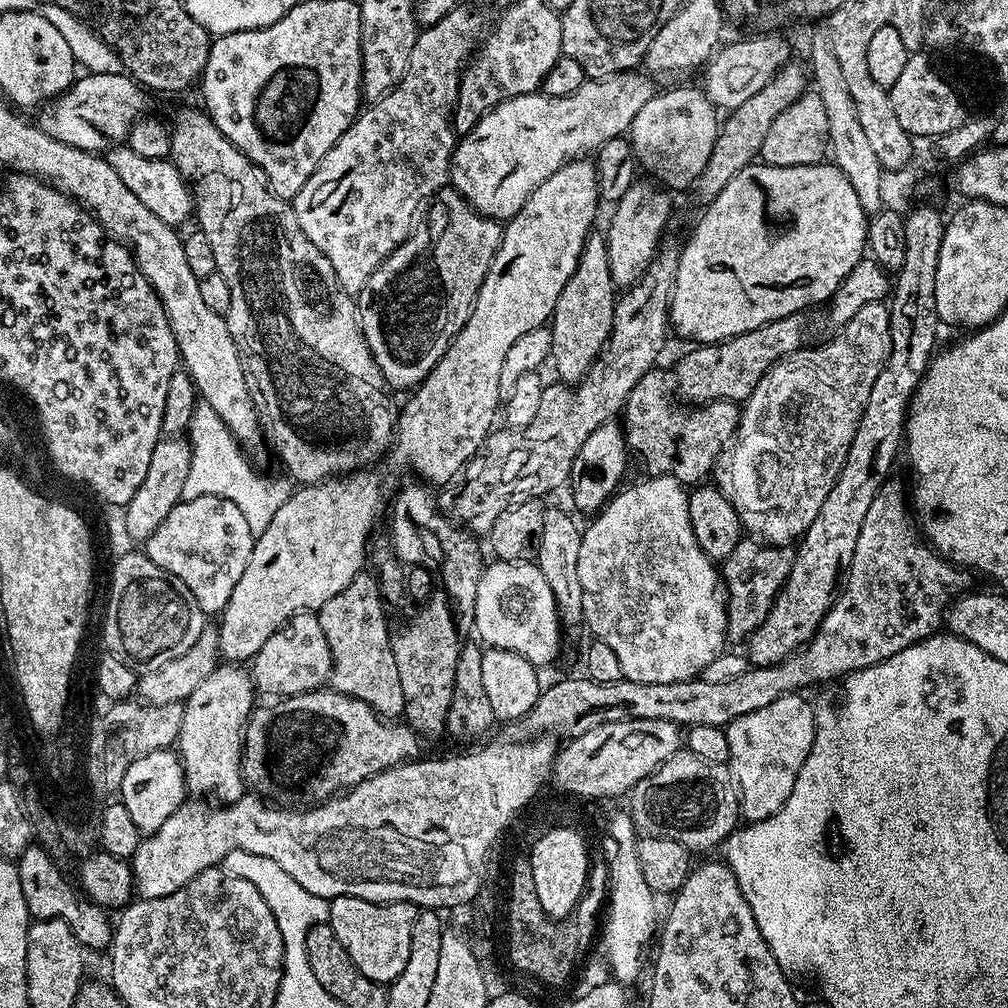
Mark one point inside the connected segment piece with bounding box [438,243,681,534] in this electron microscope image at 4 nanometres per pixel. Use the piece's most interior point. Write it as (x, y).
(540, 457)

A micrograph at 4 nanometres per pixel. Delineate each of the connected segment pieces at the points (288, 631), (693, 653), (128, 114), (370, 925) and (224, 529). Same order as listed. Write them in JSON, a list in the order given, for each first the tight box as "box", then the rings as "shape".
[{"box":[250,611,332,698],"shape":[[[315,611],[300,612],[292,616],[270,638],[266,638],[266,646],[258,650],[258,654],[250,661],[250,675],[257,693],[268,695],[268,698],[283,698],[297,696],[303,692],[315,692],[320,684],[329,679],[332,674],[332,651],[326,642],[326,634],[322,634],[322,622]]]},{"box":[578,476,728,682],"shape":[[[648,476],[637,484],[621,487],[616,495],[595,513],[593,522],[589,528],[582,532],[581,550],[578,553],[578,577],[582,588],[582,610],[584,611],[583,623],[593,632],[599,643],[610,646],[614,650],[618,662],[622,665],[622,674],[625,680],[630,682],[682,682],[683,680],[695,680],[703,673],[710,662],[718,654],[721,647],[722,630],[728,621],[728,609],[725,597],[722,595],[722,576],[717,565],[698,546],[698,538],[694,538],[694,530],[690,526],[690,506],[688,505],[688,492],[685,485],[677,482],[672,476]]]},{"box":[38,72,145,153],"shape":[[[89,72],[73,80],[65,92],[50,99],[39,109],[38,126],[50,138],[66,142],[78,150],[107,153],[108,149],[123,145],[132,125],[145,115],[145,89],[124,72],[118,74],[94,74]]]},{"box":[327,896,417,986],"shape":[[[336,896],[328,905],[327,923],[332,925],[338,942],[346,946],[346,954],[350,954],[354,966],[358,966],[358,970],[375,984],[387,986],[402,974],[402,970],[406,970],[417,915],[417,905],[407,904],[405,900],[377,902]]]},{"box":[146,496,254,614],"shape":[[[220,496],[181,500],[162,518],[162,526],[150,534],[146,542],[146,555],[154,566],[162,566],[174,578],[186,582],[186,590],[194,594],[198,606],[206,614],[224,611],[238,578],[250,562],[254,537],[246,517],[232,500]]]}]

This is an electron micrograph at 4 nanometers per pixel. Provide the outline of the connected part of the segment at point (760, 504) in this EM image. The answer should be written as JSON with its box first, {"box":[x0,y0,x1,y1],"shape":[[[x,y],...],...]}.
{"box":[714,302,890,546],"shape":[[[881,302],[862,306],[846,326],[842,326],[835,333],[833,340],[825,342],[821,348],[812,349],[811,346],[799,348],[797,352],[791,352],[789,356],[784,356],[775,366],[768,371],[765,376],[754,386],[754,390],[749,394],[747,400],[743,401],[740,410],[740,421],[736,427],[736,435],[731,444],[721,452],[716,460],[714,469],[715,487],[720,489],[720,493],[727,500],[732,501],[736,507],[736,513],[740,519],[743,531],[749,537],[755,538],[765,544],[775,544],[777,546],[788,546],[799,541],[804,532],[818,518],[818,510],[822,510],[822,502],[826,502],[826,494],[830,494],[830,486],[838,478],[842,466],[846,462],[846,454],[850,450],[850,442],[854,442],[854,430],[858,430],[858,422],[862,418],[862,410],[866,410],[866,398],[870,398],[870,390],[874,387],[874,378],[882,370],[886,358],[890,354],[890,314],[888,304]]]}

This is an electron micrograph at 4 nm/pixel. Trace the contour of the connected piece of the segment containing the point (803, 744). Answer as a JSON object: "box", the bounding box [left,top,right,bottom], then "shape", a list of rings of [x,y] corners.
{"box":[726,694,816,822],"shape":[[[785,694],[770,706],[762,706],[762,710],[754,710],[754,714],[746,714],[726,726],[726,742],[730,742],[728,755],[728,771],[732,773],[732,782],[740,797],[740,815],[745,821],[755,822],[770,818],[790,798],[794,790],[794,782],[798,782],[798,774],[814,746],[816,733],[816,714],[813,705],[808,705],[800,694]]]}

